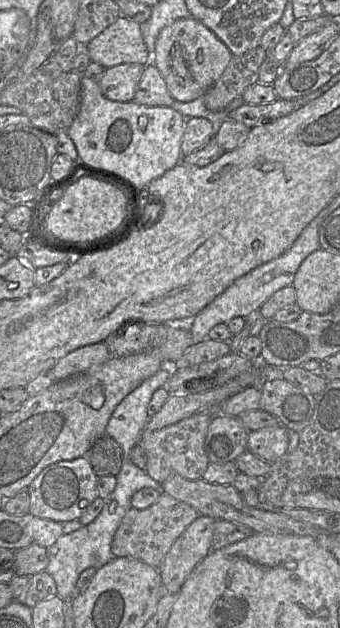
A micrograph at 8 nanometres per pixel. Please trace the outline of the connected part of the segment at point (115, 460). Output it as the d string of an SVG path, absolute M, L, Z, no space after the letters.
M110 436L100 437L86 454L93 471L100 476L116 476L122 467L123 450Z

